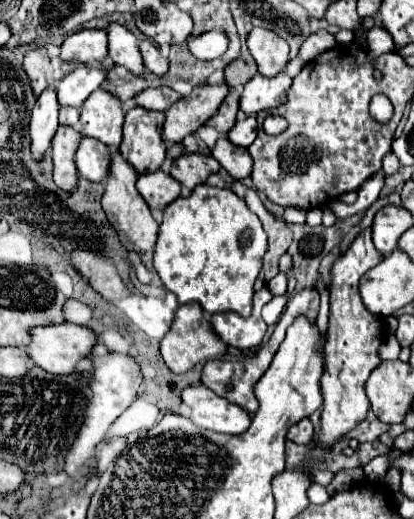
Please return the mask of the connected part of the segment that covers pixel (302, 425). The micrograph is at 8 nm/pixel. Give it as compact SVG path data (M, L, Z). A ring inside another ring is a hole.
M301 419L291 427L287 439L291 439L293 443L299 443L299 445L307 445L307 443L313 441L313 435L315 435L315 429L313 429L311 421L309 419Z

